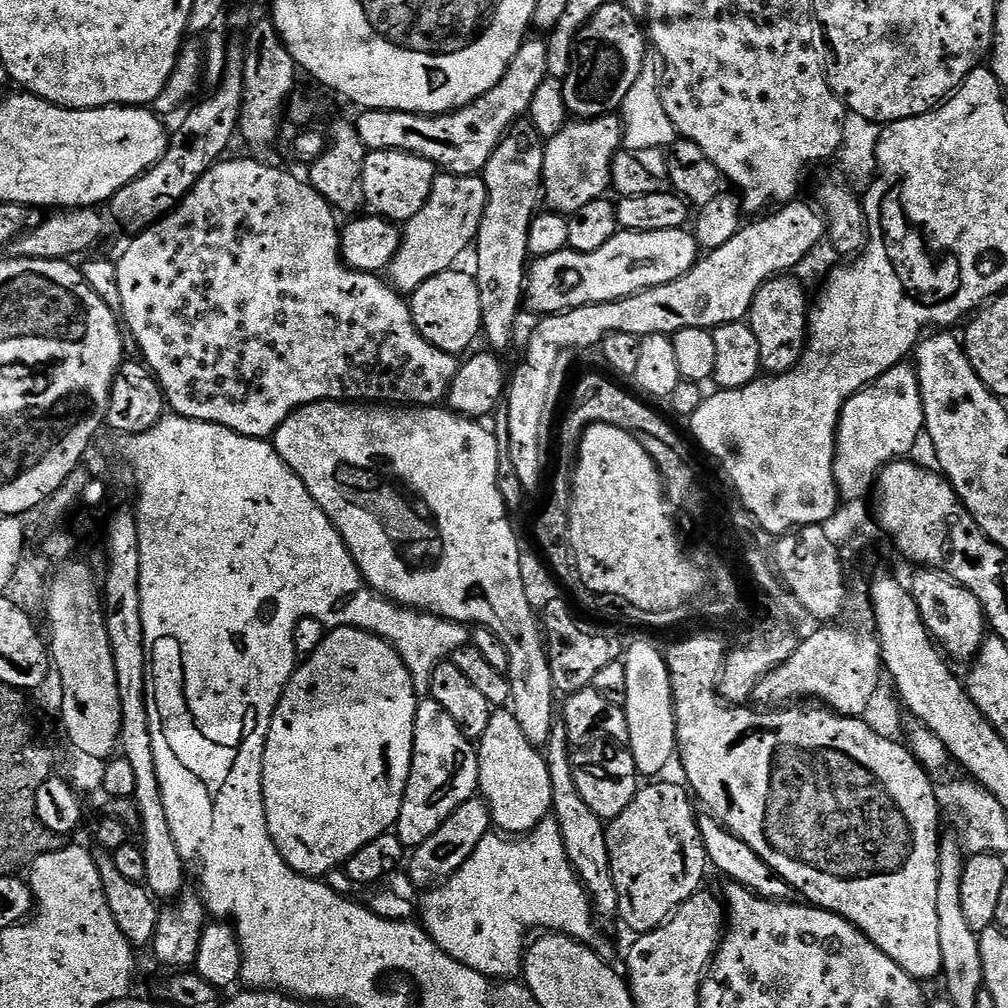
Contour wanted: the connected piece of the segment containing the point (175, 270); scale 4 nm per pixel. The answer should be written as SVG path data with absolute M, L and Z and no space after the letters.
M221 159L206 174L202 174L202 178L198 178L198 182L188 193L184 199L177 203L176 207L163 216L161 220L155 224L149 224L147 228L139 233L137 240L132 240L128 244L128 249L116 260L116 269L118 270L118 294L122 294L122 310L119 315L122 317L123 327L126 329L127 335L136 339L136 344L140 347L139 355L142 357L143 363L147 364L149 370L155 376L156 381L160 384L160 389L164 391L165 401L169 409L177 416L190 418L191 420L201 420L202 422L210 422L218 426L226 426L230 430L234 430L243 436L253 436L255 440L263 440L271 437L278 430L278 426L282 426L282 422L298 408L305 408L308 404L317 404L319 400L338 400L341 402L375 402L380 406L436 406L447 397L451 390L451 383L454 382L455 374L458 369L457 357L451 352L443 352L438 350L438 346L434 346L430 342L426 342L426 338L422 338L422 334L414 326L414 318L409 301L405 299L401 293L392 287L391 283L379 280L376 276L371 276L368 272L381 272L387 269L392 263L394 254L398 254L400 249L401 229L397 227L393 221L384 220L380 216L371 214L361 215L359 218L352 218L341 234L336 229L337 213L326 202L326 198L322 198L322 194L318 194L318 190L314 190L307 179L291 176L288 172L283 172L280 168L271 168L268 164L259 164L256 160L228 160Z

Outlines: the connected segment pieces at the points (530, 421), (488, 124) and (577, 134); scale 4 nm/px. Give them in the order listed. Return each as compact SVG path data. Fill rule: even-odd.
M797 198L767 216L756 218L753 224L745 223L726 246L711 249L703 258L697 259L696 265L682 278L654 286L645 292L627 296L621 300L611 300L601 304L587 304L571 308L568 312L558 312L555 316L544 316L536 324L532 337L528 340L528 349L524 352L524 361L511 373L506 387L506 405L509 412L509 452L514 464L518 481L525 493L530 494L536 487L541 487L546 476L544 459L548 456L548 447L554 444L554 429L558 424L558 413L562 408L562 397L565 395L564 383L568 380L568 367L576 360L579 352L587 348L599 349L605 338L612 332L634 334L641 338L650 334L671 336L678 330L687 328L714 329L720 324L739 324L747 317L754 302L754 294L764 283L777 274L788 274L796 268L820 243L825 243L828 235L828 222L823 212L815 203L807 204L804 198Z
M533 38L525 39L523 46L518 50L518 54L514 54L514 58L510 62L510 66L506 70L506 74L498 82L498 86L494 86L494 90L486 90L486 94L482 94L482 98L478 98L474 102L470 102L465 108L457 108L455 112L449 112L442 116L419 116L416 112L399 112L398 110L382 110L381 108L370 108L359 113L360 117L354 120L356 129L358 130L358 138L362 138L364 147L369 152L409 152L415 156L426 158L435 164L437 169L443 170L445 173L453 176L475 176L483 173L484 167L490 162L491 155L494 154L496 147L499 146L500 140L511 130L513 124L517 121L523 121L529 115L529 108L534 102L534 96L538 92L538 88L542 82L549 77L548 75L548 46L543 39L532 40Z
M616 114L568 122L556 136L548 138L544 146L542 191L547 207L557 214L571 214L582 210L586 202L601 199L607 193L604 191L609 191L612 163L621 151L623 139L624 126Z

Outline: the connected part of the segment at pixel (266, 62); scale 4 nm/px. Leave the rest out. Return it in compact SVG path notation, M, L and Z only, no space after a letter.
M266 18L258 22L247 31L248 38L244 40L243 106L237 131L240 138L252 144L268 144L276 138L298 69L272 22Z

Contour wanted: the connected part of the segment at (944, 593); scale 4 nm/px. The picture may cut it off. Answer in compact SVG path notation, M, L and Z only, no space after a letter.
M924 566L913 574L910 591L926 630L949 661L971 662L979 657L986 639L986 621L978 598L966 586L954 582L938 568Z

